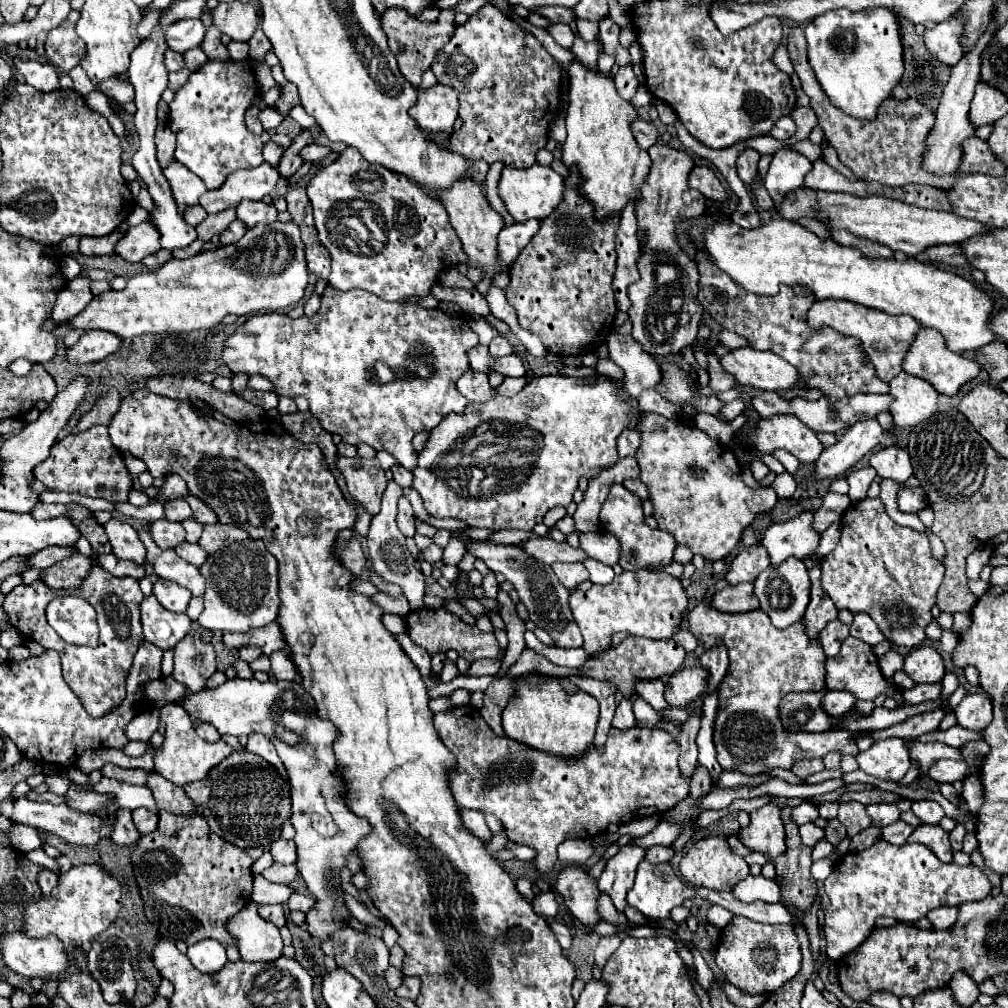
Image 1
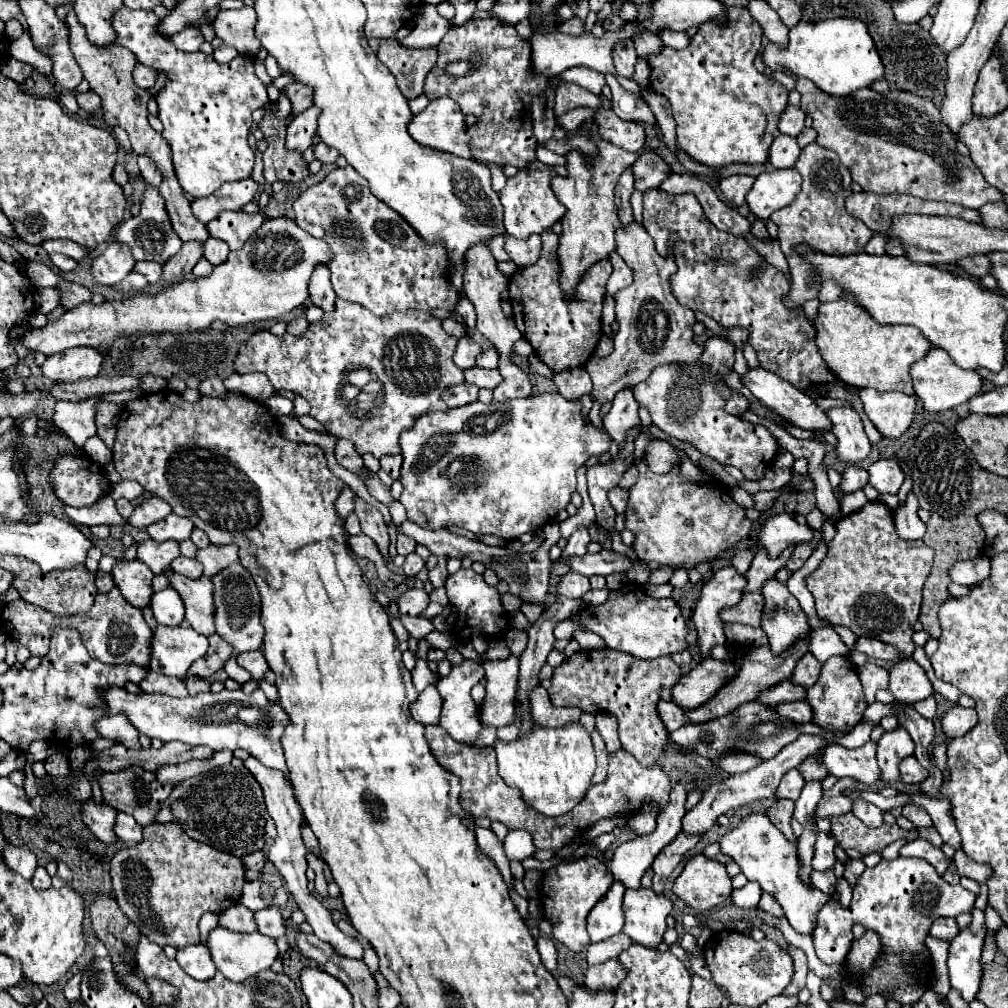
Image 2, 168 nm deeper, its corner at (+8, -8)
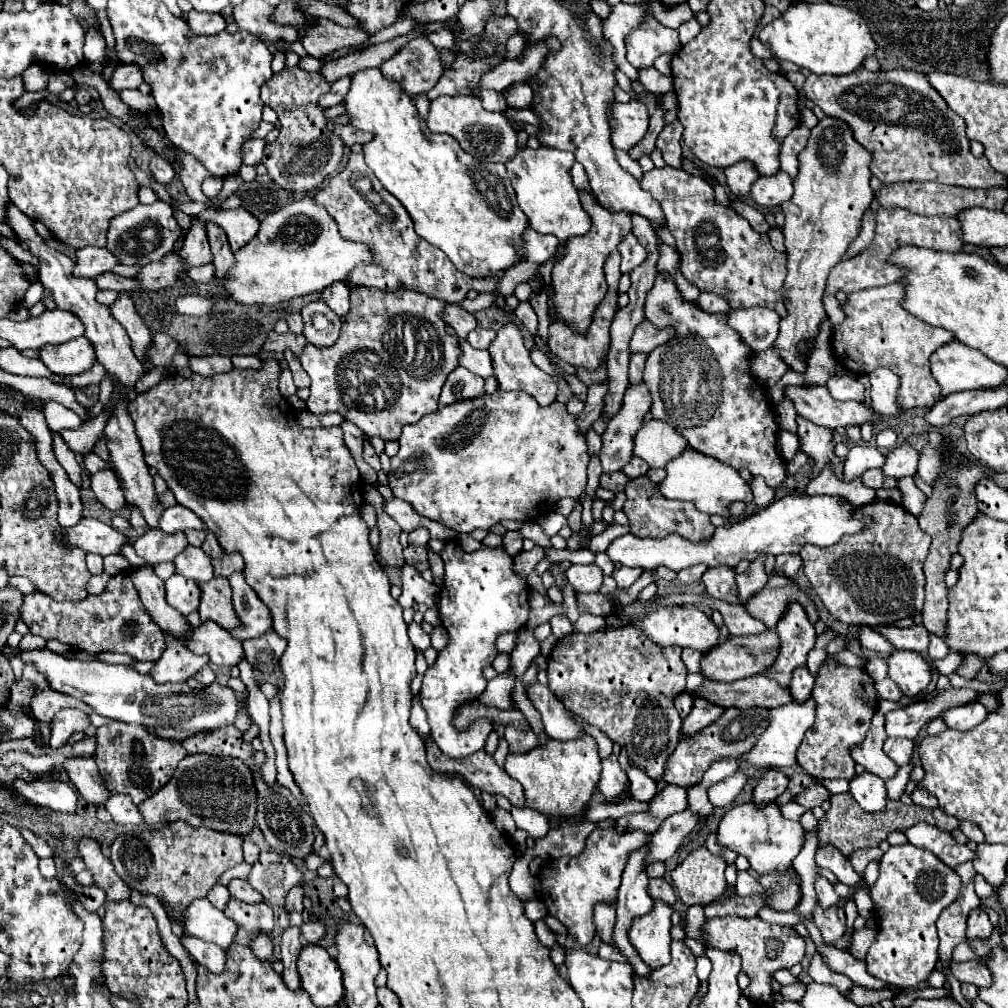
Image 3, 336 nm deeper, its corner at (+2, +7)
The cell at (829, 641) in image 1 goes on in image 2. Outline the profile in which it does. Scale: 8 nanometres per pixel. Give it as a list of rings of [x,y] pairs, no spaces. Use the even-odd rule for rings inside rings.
[[[806,653],[802,659],[798,659],[796,667],[794,667],[794,673],[792,673],[792,683],[794,685],[802,685],[802,687],[812,687],[820,675],[820,663],[810,655]]]

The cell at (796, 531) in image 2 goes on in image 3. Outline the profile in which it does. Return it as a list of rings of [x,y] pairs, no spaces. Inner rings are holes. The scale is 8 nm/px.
[[[784,496],[774,500],[770,506],[760,508],[756,514],[748,516],[744,522],[734,522],[732,526],[716,528],[712,538],[690,542],[676,534],[666,538],[638,538],[634,534],[624,534],[616,538],[606,554],[612,562],[620,562],[622,566],[638,566],[644,570],[654,570],[658,566],[666,566],[672,570],[688,568],[690,564],[706,564],[706,566],[736,566],[740,560],[754,560],[762,552],[772,556],[778,554],[794,554],[804,544],[816,546],[832,546],[844,534],[852,534],[868,526],[870,522],[858,522],[852,518],[856,506],[842,504],[838,496]]]

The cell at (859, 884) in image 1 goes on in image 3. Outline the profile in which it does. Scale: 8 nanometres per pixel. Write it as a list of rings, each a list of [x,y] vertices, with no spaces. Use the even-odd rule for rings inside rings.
[[[902,844],[902,846],[890,846],[890,850],[880,860],[880,876],[874,886],[870,886],[870,898],[874,904],[874,910],[878,914],[878,938],[868,950],[868,972],[886,982],[894,984],[898,988],[916,988],[920,982],[924,982],[938,962],[938,934],[936,934],[936,918],[940,912],[952,904],[958,898],[958,892],[962,888],[960,876],[942,864],[938,856],[932,852],[926,852],[922,848],[914,848],[914,844]]]

